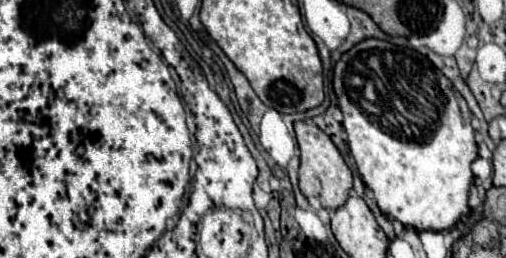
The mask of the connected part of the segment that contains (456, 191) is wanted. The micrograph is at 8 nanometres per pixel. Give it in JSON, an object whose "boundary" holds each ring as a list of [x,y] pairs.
{"boundary":[[[364,39],[360,41],[358,45],[354,45],[350,51],[346,51],[340,61],[336,63],[334,67],[334,91],[336,91],[336,97],[338,97],[338,105],[344,113],[344,129],[346,129],[346,141],[350,145],[350,151],[352,151],[352,157],[356,161],[356,167],[358,167],[358,173],[362,175],[364,183],[372,189],[374,197],[376,197],[376,203],[380,207],[380,211],[390,217],[390,219],[398,219],[400,223],[404,223],[406,227],[412,227],[416,231],[448,231],[452,229],[460,217],[468,215],[470,213],[470,207],[468,207],[468,193],[470,193],[470,187],[474,183],[474,173],[470,169],[472,161],[478,157],[478,145],[476,145],[476,139],[474,139],[474,129],[472,129],[472,113],[464,101],[464,97],[454,89],[452,89],[452,83],[450,79],[440,71],[436,69],[428,57],[420,55],[418,51],[414,49],[408,49],[408,47],[398,47],[398,45],[392,45],[388,41],[380,41],[380,39]]]}

